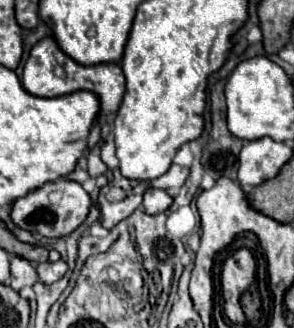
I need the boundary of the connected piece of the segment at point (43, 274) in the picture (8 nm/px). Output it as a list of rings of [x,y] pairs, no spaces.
[[[47,261],[47,263],[39,263],[39,265],[37,265],[39,279],[41,279],[43,283],[47,283],[47,285],[59,281],[59,279],[67,273],[67,269],[69,269],[69,267],[67,267],[65,261],[57,261],[57,263]]]

